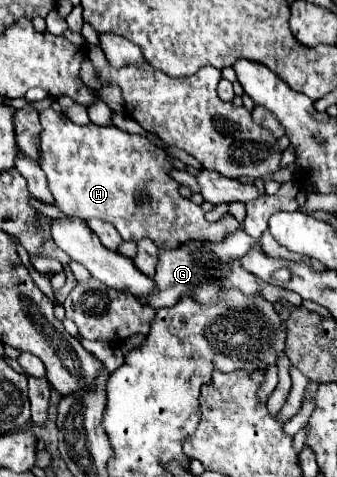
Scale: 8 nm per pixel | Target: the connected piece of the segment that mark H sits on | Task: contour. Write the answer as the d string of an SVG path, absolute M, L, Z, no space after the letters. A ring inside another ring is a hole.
M45 109L39 113L41 119L41 169L47 175L49 189L55 197L55 205L67 213L69 217L79 217L87 220L92 218L103 219L115 225L123 241L139 241L143 237L149 237L153 241L167 241L167 249L175 249L177 245L189 241L189 239L205 239L205 241L221 241L237 227L245 227L247 233L255 239L261 237L261 233L267 229L267 221L277 211L295 211L299 209L295 195L299 193L299 187L295 183L283 183L275 197L263 195L254 201L247 203L247 219L245 223L235 221L235 217L227 215L225 219L217 223L209 223L203 217L203 211L199 205L191 203L189 199L179 195L179 183L167 175L167 169L171 169L167 161L167 153L159 147L155 147L145 135L129 135L117 127L97 127L97 125L75 125L65 115L55 113L53 109Z

